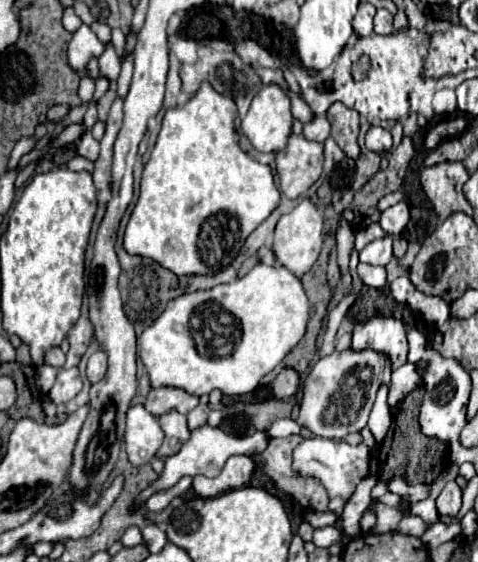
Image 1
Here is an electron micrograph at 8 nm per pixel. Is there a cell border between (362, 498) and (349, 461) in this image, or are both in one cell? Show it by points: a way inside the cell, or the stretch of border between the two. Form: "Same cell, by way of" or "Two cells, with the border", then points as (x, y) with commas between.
Two cells, with the border (340, 517), (343, 514), (345, 505), (349, 502), (349, 499), (352, 499), (357, 485), (370, 474)

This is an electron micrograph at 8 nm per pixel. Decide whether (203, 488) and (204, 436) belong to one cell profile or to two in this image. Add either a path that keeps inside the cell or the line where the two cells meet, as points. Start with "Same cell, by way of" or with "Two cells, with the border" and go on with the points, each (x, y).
Two cells, with the border (193, 477), (195, 475), (204, 475), (210, 478), (217, 477), (225, 466), (227, 459), (233, 455), (247, 455), (247, 457), (255, 458)

